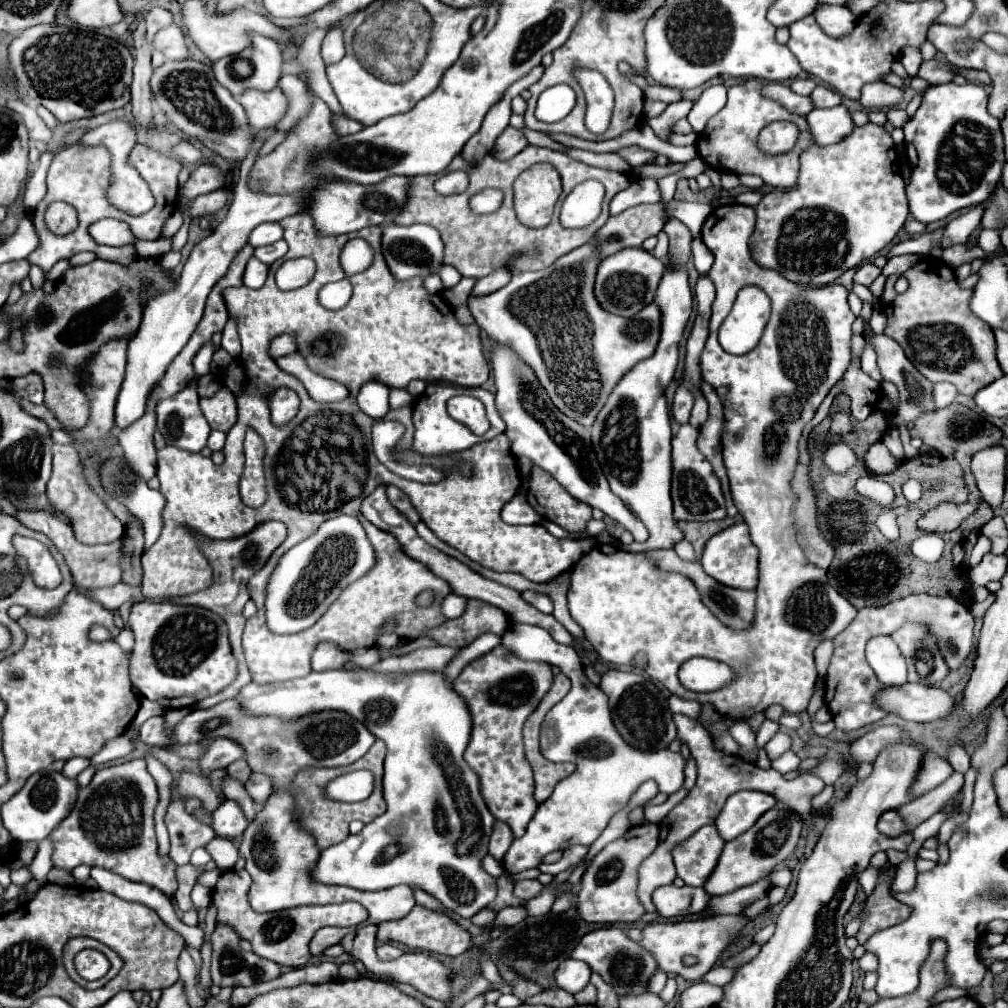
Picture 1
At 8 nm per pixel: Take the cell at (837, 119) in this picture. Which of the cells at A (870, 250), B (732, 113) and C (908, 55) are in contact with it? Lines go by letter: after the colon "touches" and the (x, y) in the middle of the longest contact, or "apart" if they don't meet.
A: touches (836, 142)
B: touches (808, 131)
C: apart

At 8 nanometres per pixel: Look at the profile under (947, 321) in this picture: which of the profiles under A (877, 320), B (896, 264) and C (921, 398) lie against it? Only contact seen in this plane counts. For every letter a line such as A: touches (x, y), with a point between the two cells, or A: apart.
A: touches (885, 316)
B: touches (913, 265)
C: touches (908, 358)

